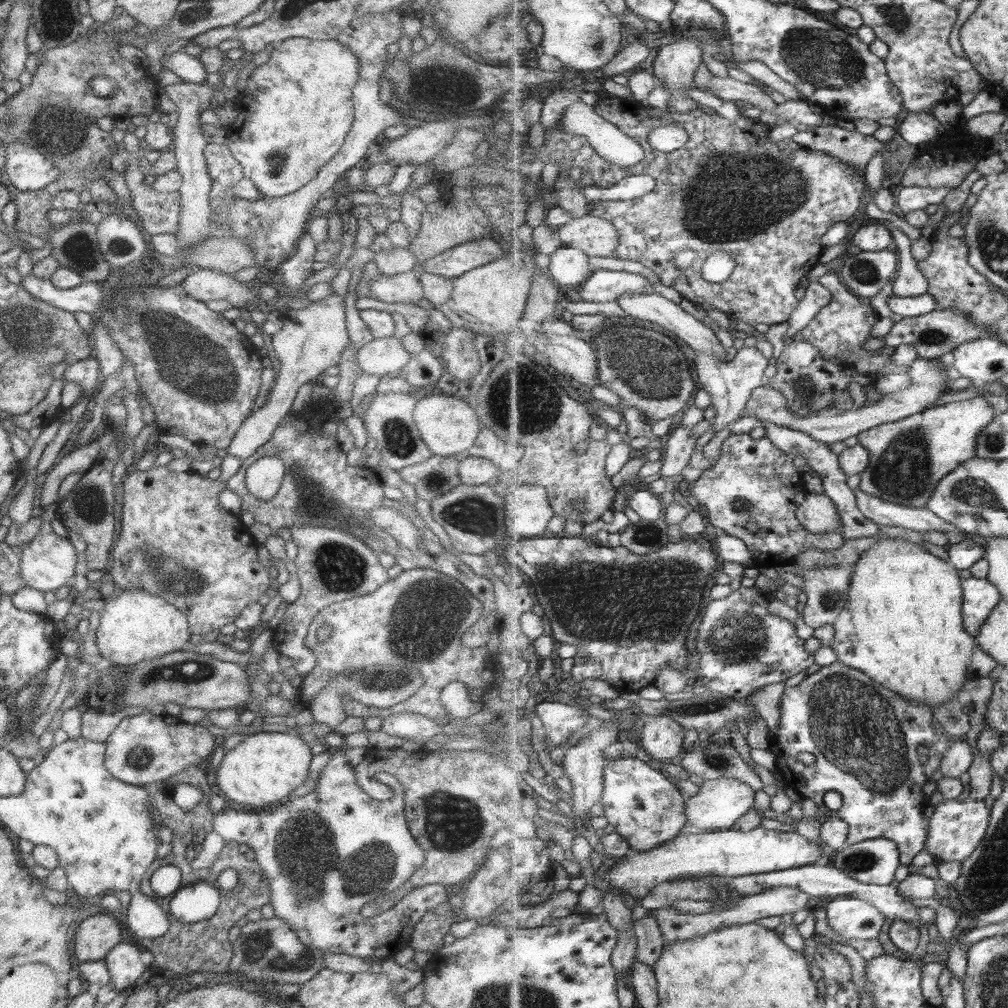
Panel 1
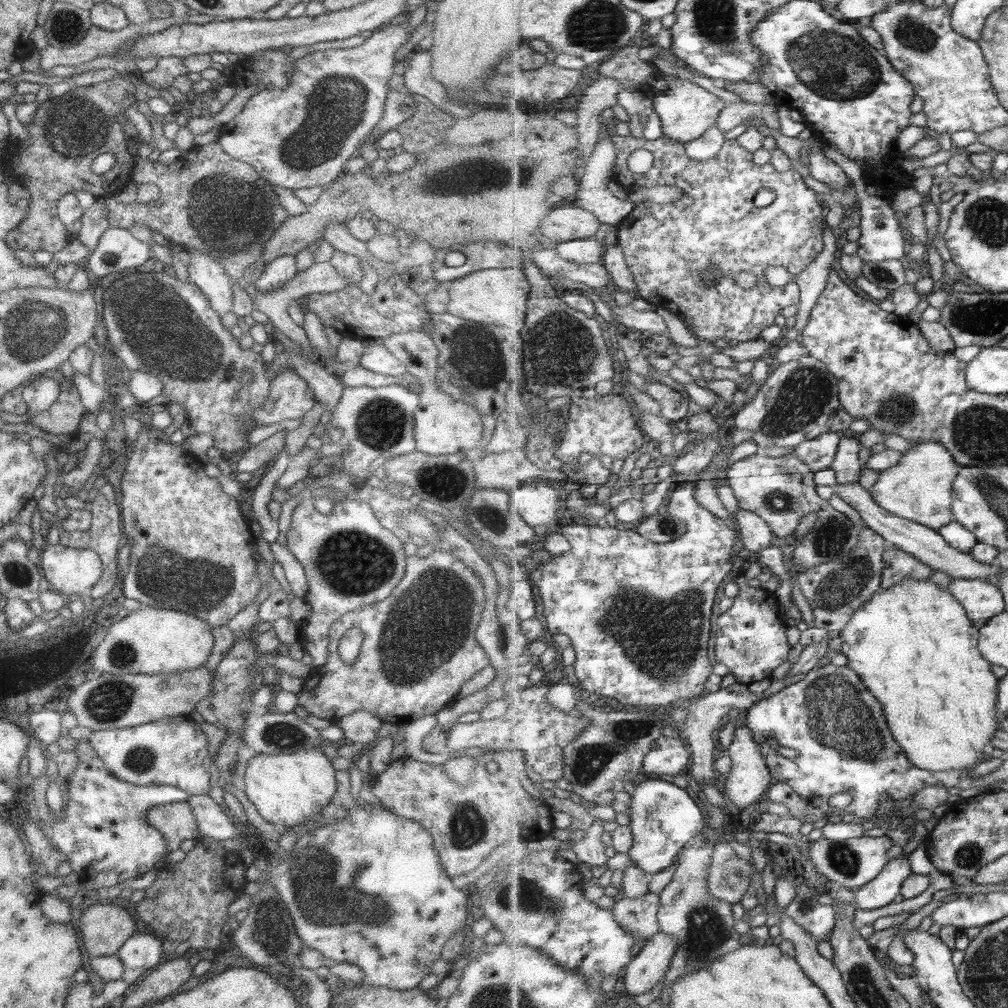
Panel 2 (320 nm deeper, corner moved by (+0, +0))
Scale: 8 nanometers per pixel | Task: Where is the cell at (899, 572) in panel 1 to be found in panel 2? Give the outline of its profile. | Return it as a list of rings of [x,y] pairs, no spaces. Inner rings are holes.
[[[903,579],[891,588],[882,589],[881,593],[873,595],[871,600],[855,611],[854,617],[843,630],[829,632],[828,643],[832,653],[841,653],[848,659],[848,667],[856,670],[863,682],[874,695],[883,702],[883,710],[887,714],[887,722],[891,726],[891,732],[895,732],[895,740],[904,749],[904,753],[915,766],[923,770],[933,772],[945,772],[947,770],[961,770],[974,766],[986,758],[993,746],[992,738],[1000,729],[1001,722],[997,717],[997,701],[999,696],[1000,678],[993,672],[992,662],[989,662],[979,650],[980,628],[967,616],[965,607],[953,596],[948,587],[939,587],[929,579]]]

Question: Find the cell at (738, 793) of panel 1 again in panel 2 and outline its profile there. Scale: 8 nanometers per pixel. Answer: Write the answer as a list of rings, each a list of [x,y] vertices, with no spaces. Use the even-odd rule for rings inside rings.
[[[745,726],[735,729],[733,744],[727,752],[731,756],[732,763],[730,773],[727,774],[725,780],[724,798],[729,806],[748,811],[754,808],[762,799],[765,799],[766,792],[775,783],[775,778],[751,727]]]

